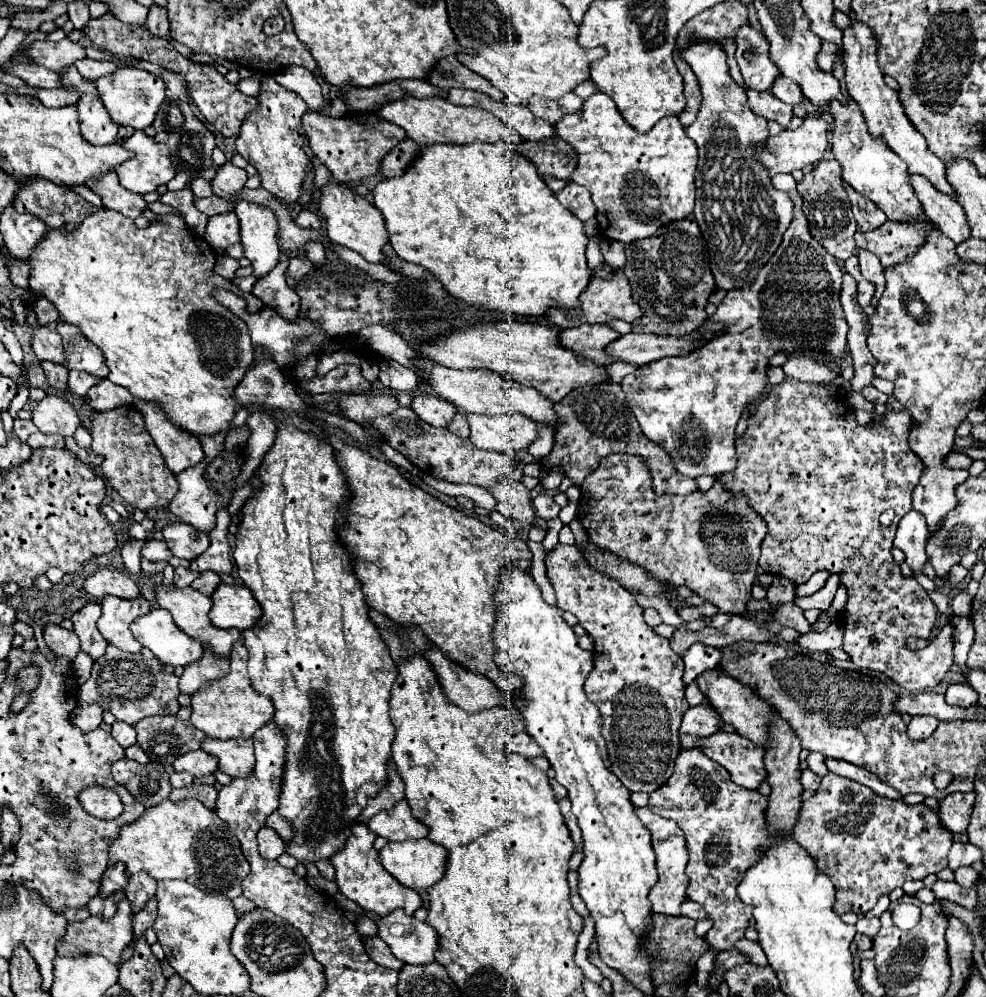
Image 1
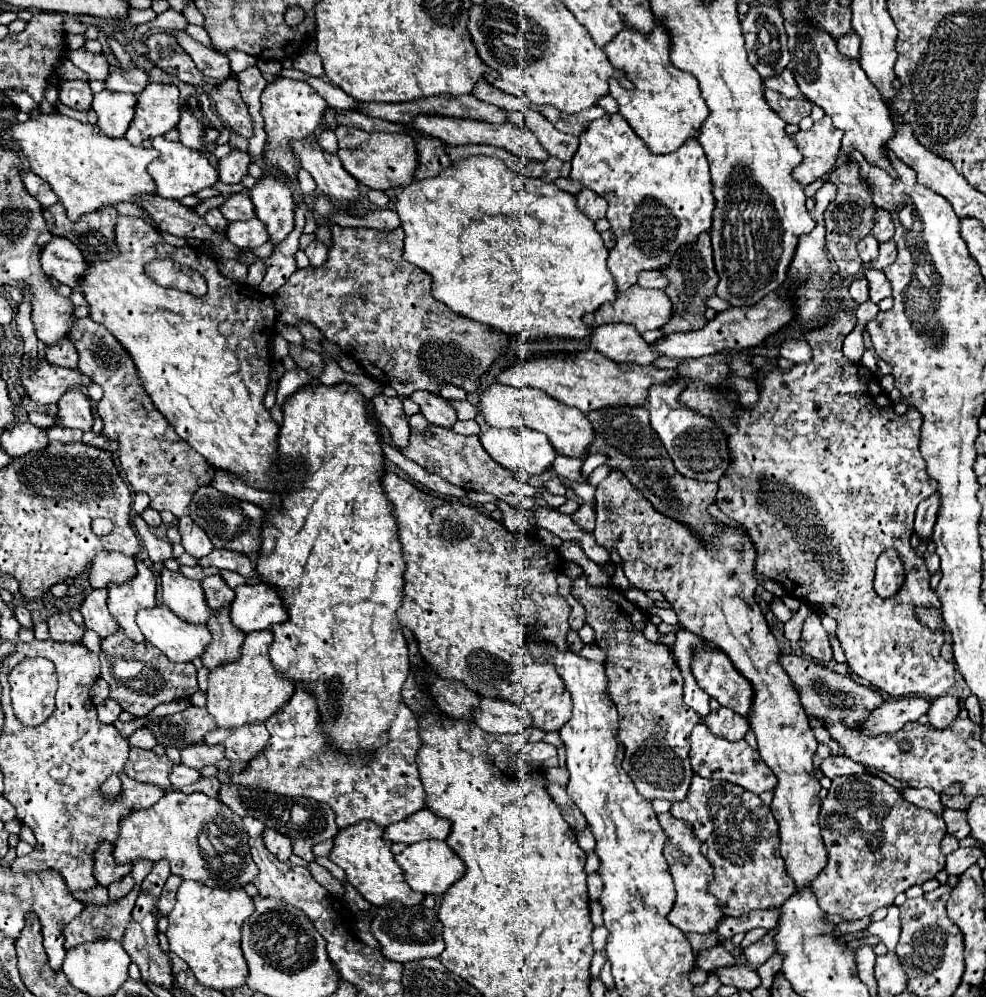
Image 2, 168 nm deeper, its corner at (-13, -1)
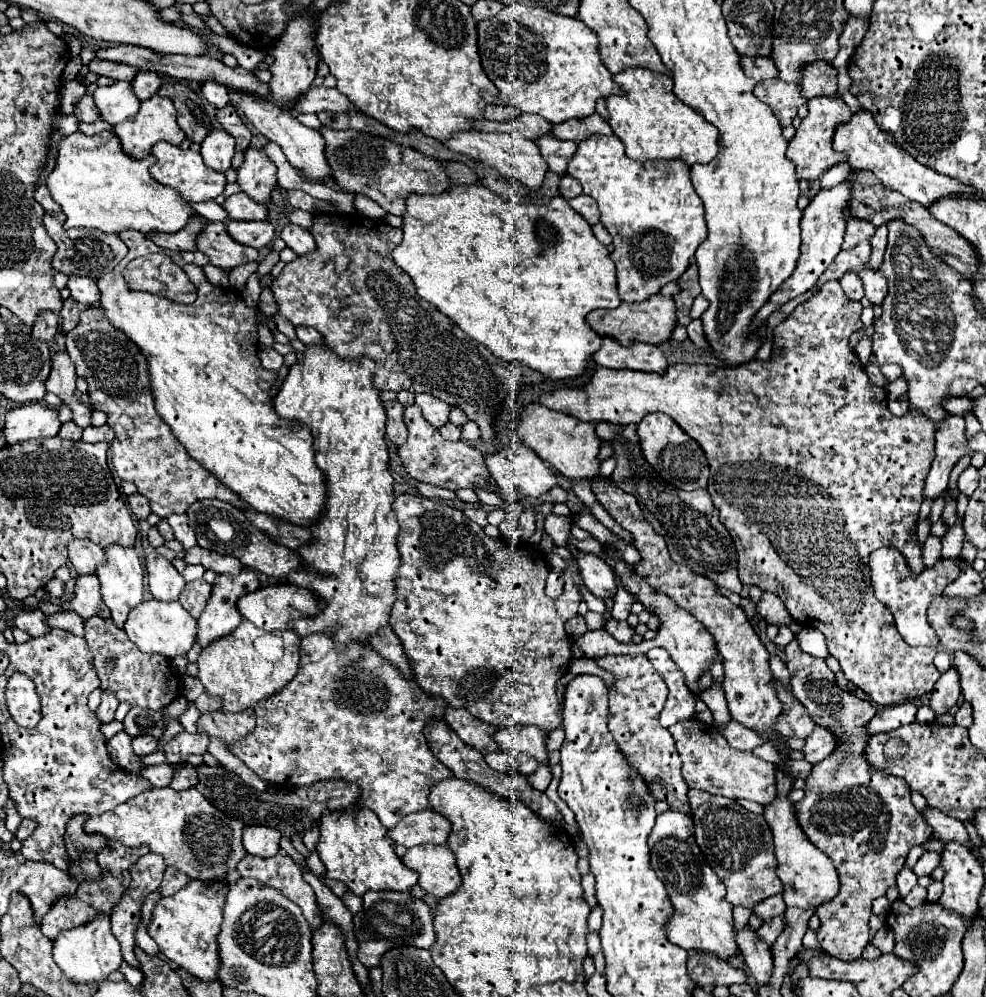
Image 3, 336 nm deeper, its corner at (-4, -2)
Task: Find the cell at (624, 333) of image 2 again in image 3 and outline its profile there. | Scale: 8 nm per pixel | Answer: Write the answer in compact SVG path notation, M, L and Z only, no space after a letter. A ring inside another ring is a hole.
M602 337L602 349L594 353L594 361L608 369L634 369L646 373L664 373L668 361L656 345L638 343L620 345L610 337Z

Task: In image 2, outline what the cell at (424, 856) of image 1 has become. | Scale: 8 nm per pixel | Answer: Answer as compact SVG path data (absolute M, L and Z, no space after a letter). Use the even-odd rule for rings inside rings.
M425 840L407 846L401 854L395 856L395 860L403 868L407 884L411 884L413 890L421 890L423 894L445 894L447 888L451 888L465 874L463 860L445 842L437 840Z

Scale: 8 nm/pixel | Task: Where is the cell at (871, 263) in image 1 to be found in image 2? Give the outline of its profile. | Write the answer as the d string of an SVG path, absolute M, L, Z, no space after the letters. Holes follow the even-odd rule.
M867 234L865 238L861 238L861 240L857 242L857 252L859 252L861 260L863 260L865 264L869 264L869 260L875 260L875 258L877 258L877 252L879 252L879 242L875 240L875 236Z

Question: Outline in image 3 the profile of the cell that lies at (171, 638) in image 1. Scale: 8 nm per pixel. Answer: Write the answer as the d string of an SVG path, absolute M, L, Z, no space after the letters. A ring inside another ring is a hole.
M150 599L150 601L142 601L130 611L124 623L124 631L132 639L132 643L138 645L142 653L148 653L148 655L158 653L166 659L176 659L180 655L186 655L194 645L196 633L198 633L198 621L178 601L162 603L162 601Z

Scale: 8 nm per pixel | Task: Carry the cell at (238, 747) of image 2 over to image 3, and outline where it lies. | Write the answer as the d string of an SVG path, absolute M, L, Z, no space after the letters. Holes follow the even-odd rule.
M248 709L244 713L206 713L198 719L198 731L204 731L212 737L222 739L226 745L232 745L240 739L244 739L248 733L252 733L256 725L254 709Z

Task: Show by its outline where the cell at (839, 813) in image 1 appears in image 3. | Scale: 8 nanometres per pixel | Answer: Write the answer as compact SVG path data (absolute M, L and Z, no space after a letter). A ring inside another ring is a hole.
M794 637L784 647L784 655L786 655L786 665L788 665L788 671L792 677L790 683L792 683L794 697L808 709L808 715L812 717L812 721L816 725L824 725L840 737L838 751L812 767L812 775L806 779L806 787L804 787L806 795L802 801L796 803L796 815L798 815L798 823L800 823L802 831L806 833L806 837L832 859L832 863L838 871L838 877L840 877L838 895L832 901L828 901L816 909L816 915L820 919L820 931L818 931L820 947L828 955L838 957L842 961L856 961L856 959L860 959L864 947L870 943L868 911L870 911L872 901L876 897L882 897L888 887L896 885L896 875L902 871L908 851L914 845L920 845L926 839L930 839L932 827L924 821L924 817L916 811L914 803L910 801L910 789L908 789L906 781L870 767L862 757L862 751L868 743L868 735L864 733L862 725L874 717L876 707L872 707L870 701L862 701L854 695L846 693L844 689L840 689L836 685L834 673L828 669L826 661L804 653L798 645L798 637Z

